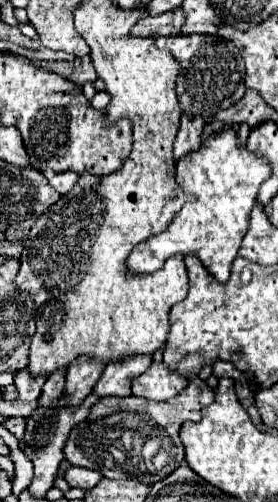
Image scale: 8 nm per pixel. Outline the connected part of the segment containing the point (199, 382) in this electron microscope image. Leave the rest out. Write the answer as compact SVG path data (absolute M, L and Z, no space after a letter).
M195 377L173 401L147 401L141 397L103 397L87 419L79 423L65 443L65 457L79 467L95 469L109 479L137 479L153 485L171 475L185 459L185 449L179 439L181 423L195 419L201 407L210 405L215 392L203 379Z

